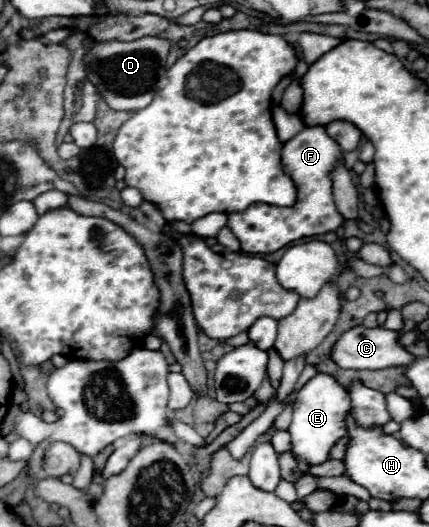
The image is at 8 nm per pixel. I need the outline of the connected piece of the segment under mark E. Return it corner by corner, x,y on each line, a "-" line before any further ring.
316,374
312,380
308,380
296,394
296,400
292,402
294,416
292,424
288,428
292,436
292,452
294,456
304,458
308,464
322,464
328,460
328,452
334,446
336,440
346,436
344,428
344,416
350,410
350,394
344,390
334,376
330,374

